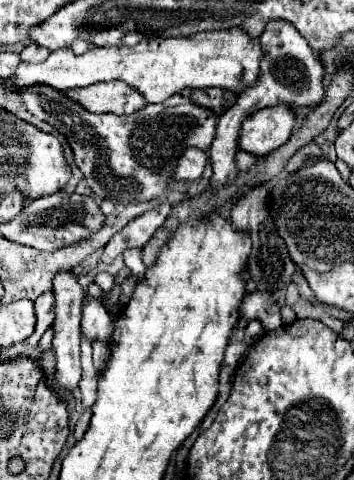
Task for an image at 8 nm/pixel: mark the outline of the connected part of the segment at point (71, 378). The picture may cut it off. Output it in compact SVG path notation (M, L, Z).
M58 273L54 277L54 293L56 293L56 319L54 319L54 351L56 351L56 383L62 389L74 391L80 381L80 319L82 319L82 305L84 305L84 291L78 279L72 273Z

